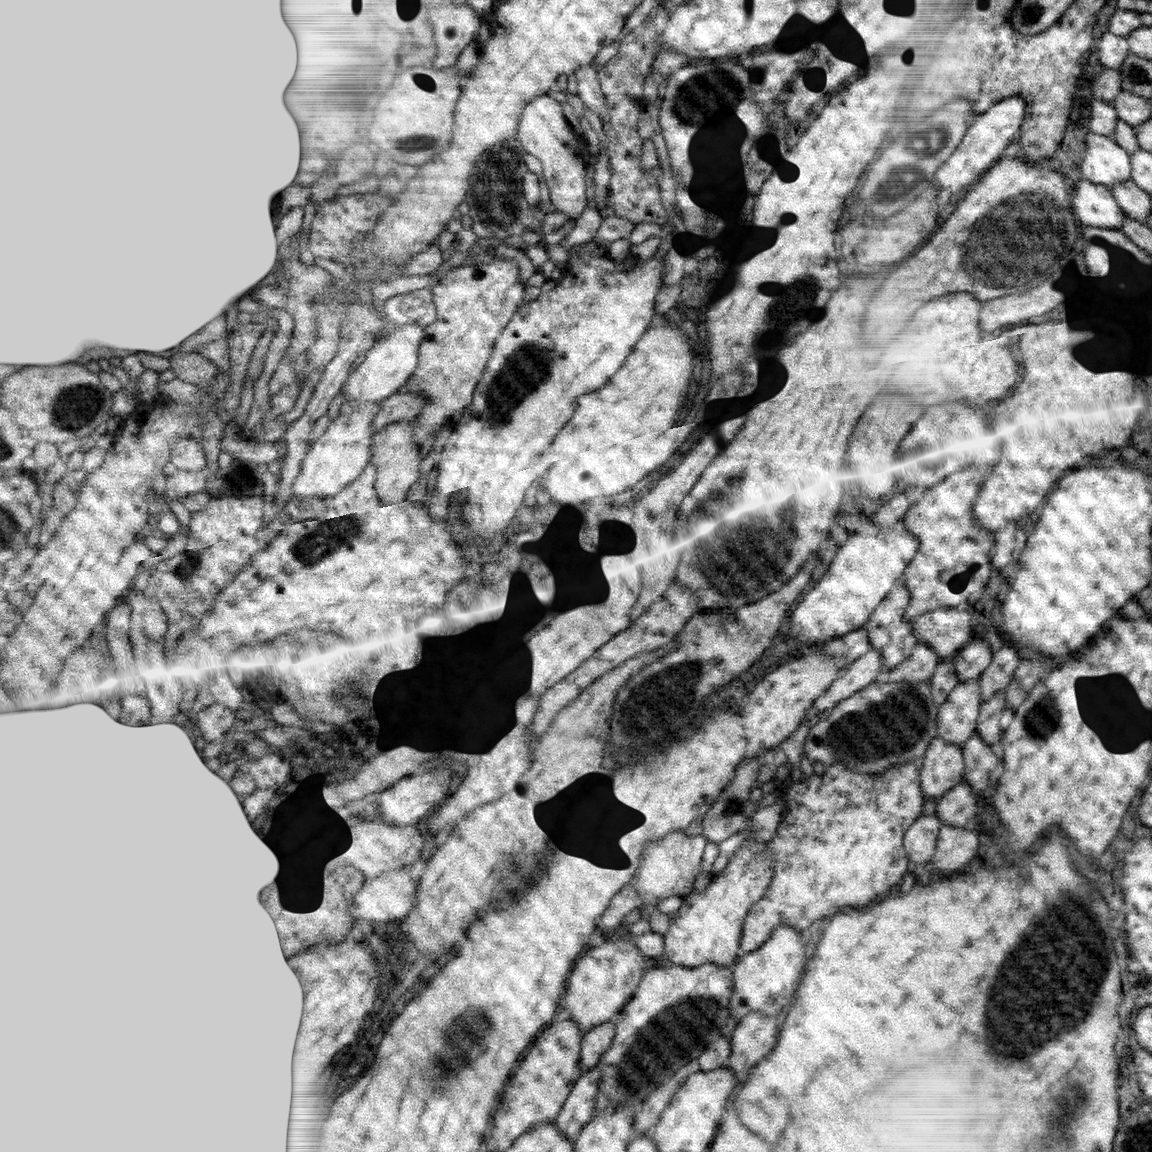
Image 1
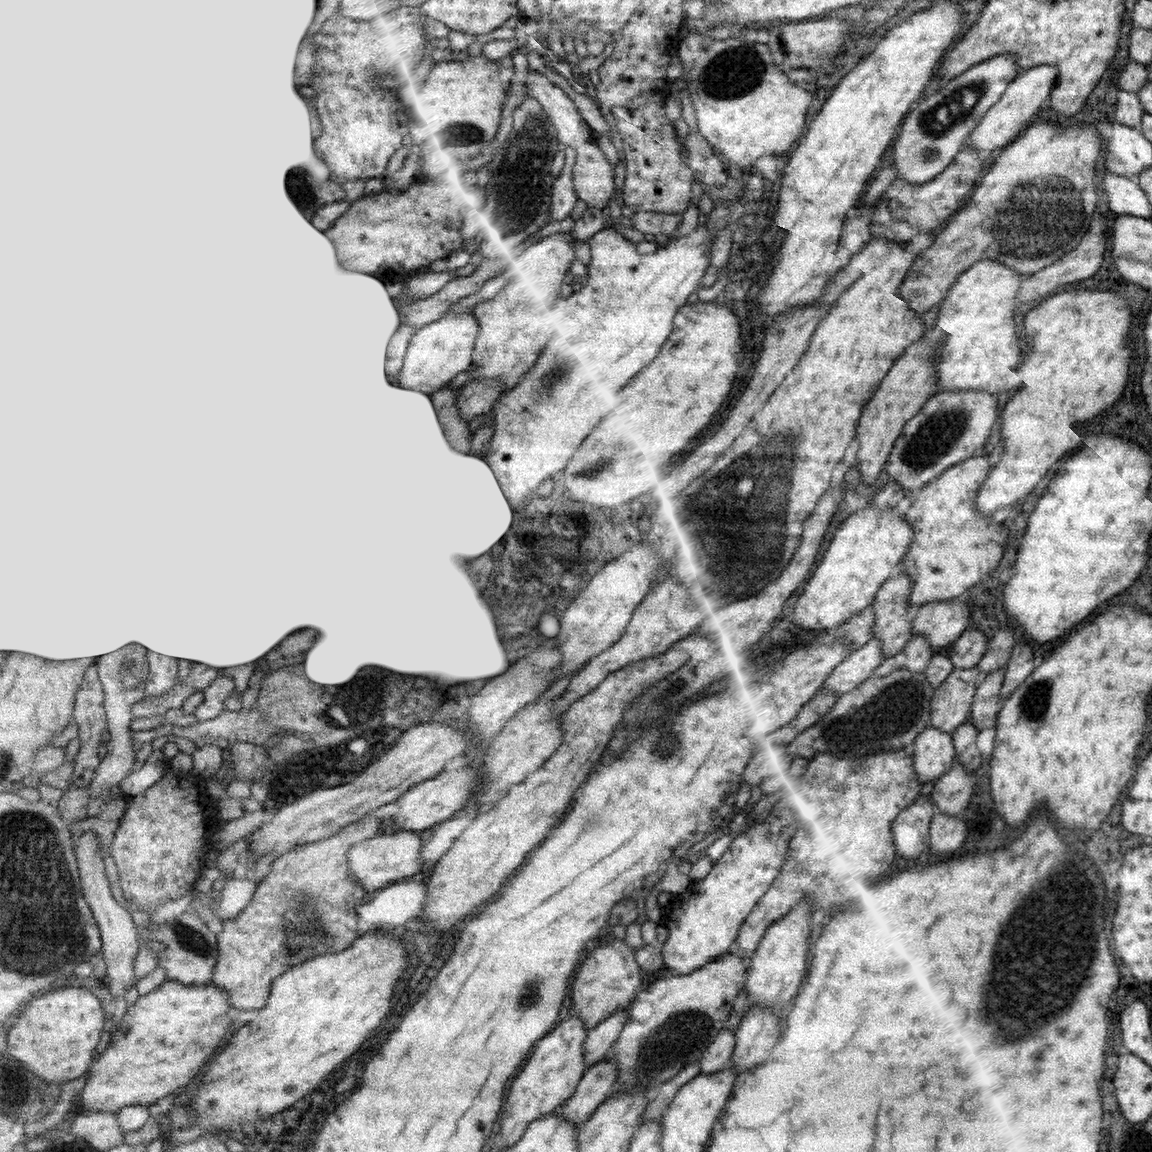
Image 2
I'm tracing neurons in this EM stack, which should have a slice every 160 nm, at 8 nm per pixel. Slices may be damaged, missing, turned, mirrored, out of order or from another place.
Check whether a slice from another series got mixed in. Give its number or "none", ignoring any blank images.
none

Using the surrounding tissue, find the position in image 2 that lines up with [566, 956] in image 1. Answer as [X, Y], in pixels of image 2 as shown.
[555, 973]

